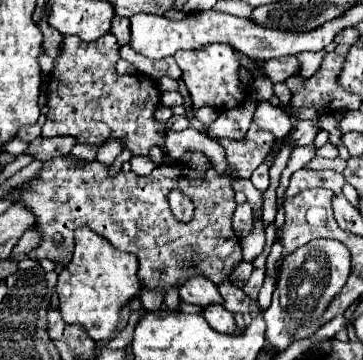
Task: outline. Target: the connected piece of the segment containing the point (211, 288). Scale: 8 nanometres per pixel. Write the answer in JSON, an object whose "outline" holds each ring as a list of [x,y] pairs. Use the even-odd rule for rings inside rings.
{"outline":[[[190,277],[182,287],[180,287],[180,299],[198,307],[208,307],[222,303],[222,297],[218,293],[218,287],[208,279],[208,277]]]}

